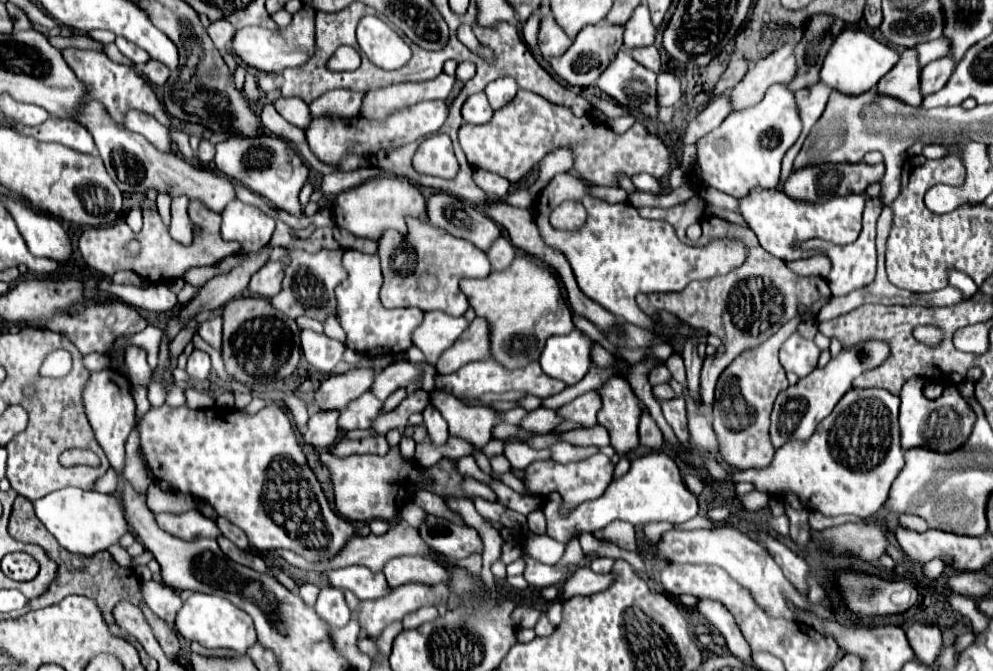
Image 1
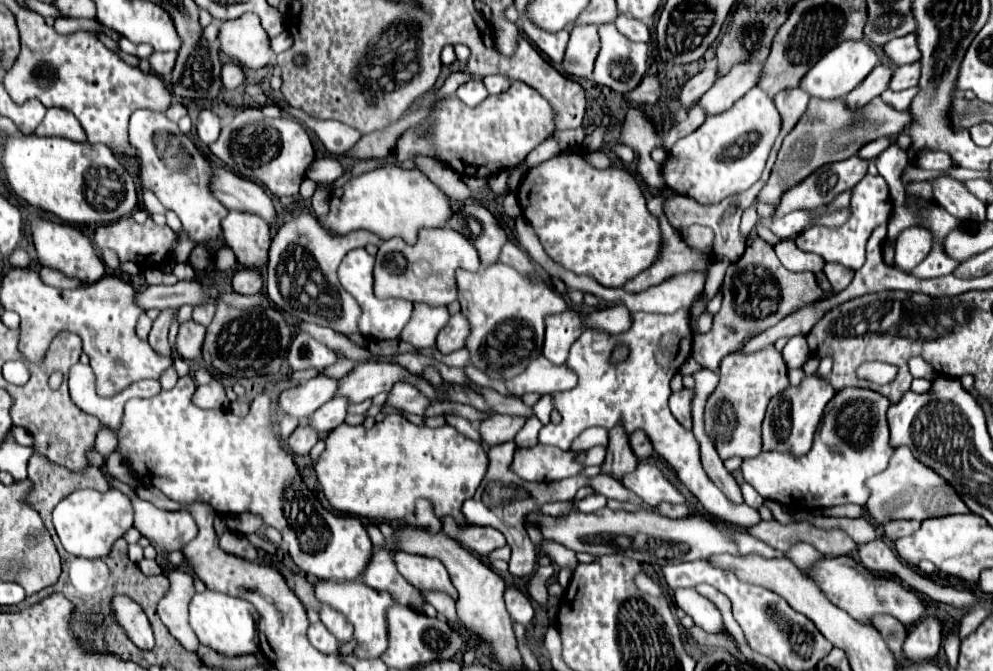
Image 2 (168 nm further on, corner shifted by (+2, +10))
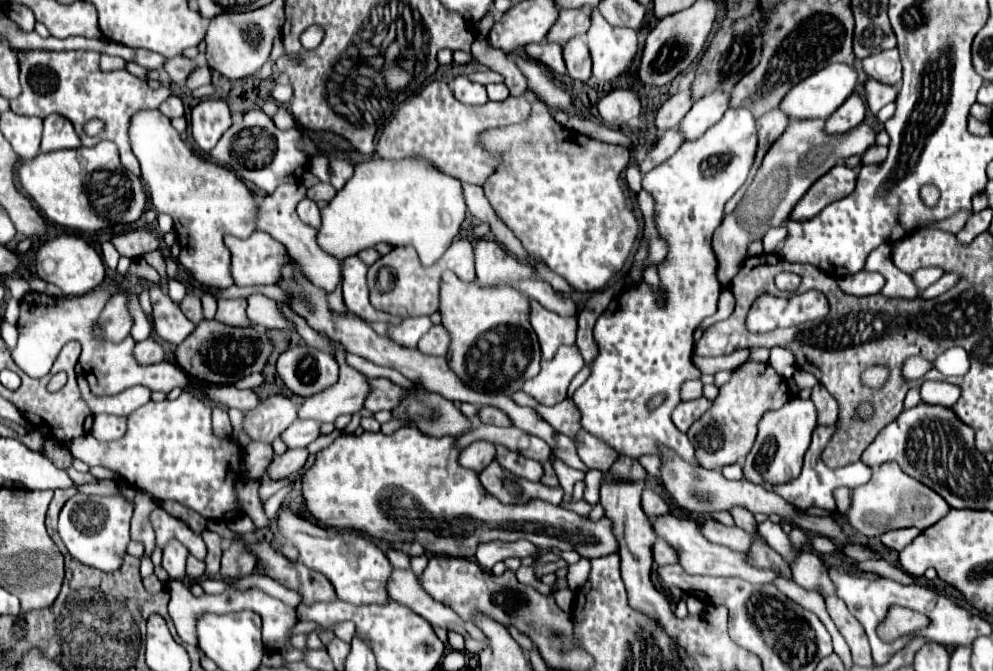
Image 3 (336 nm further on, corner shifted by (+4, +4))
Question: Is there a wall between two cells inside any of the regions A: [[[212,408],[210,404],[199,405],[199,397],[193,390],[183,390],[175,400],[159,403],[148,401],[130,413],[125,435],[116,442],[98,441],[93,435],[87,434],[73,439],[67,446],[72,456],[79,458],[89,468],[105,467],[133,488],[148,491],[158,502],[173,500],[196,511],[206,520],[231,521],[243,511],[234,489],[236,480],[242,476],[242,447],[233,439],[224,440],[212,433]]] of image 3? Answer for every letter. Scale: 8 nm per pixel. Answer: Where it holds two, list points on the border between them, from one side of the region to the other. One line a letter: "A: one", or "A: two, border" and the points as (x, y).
A: one

